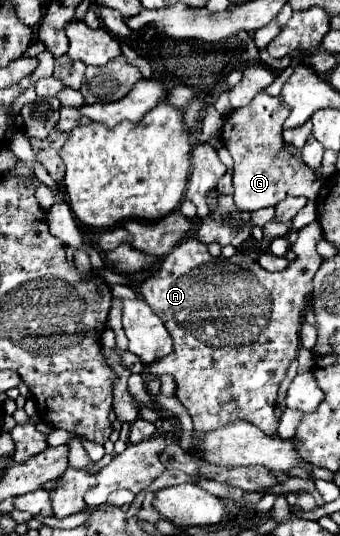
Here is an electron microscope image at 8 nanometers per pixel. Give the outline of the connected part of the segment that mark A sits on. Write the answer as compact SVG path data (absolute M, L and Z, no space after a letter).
M313 222L313 224L305 226L305 228L301 228L297 240L290 245L290 249L297 254L297 258L295 258L293 262L289 262L289 266L287 266L285 270L281 270L281 272L267 272L267 270L261 268L255 260L251 260L249 256L245 256L245 254L241 254L241 252L237 252L237 254L231 256L231 258L225 258L225 256L213 258L213 256L209 254L207 246L203 246L203 244L201 244L199 240L195 240L195 238L187 238L187 240L183 240L181 244L177 244L177 246L163 258L161 266L159 266L155 272L151 272L147 280L143 280L143 282L139 284L139 288L137 288L139 296L141 296L141 298L153 308L153 312L167 324L167 330L171 332L173 348L175 348L173 354L163 356L163 360L155 360L155 364L147 364L147 366L145 366L145 374L147 374L149 378L151 378L151 376L161 378L161 376L165 376L165 374L169 374L169 376L175 378L175 384L177 384L175 396L179 398L179 402L187 408L189 416L193 418L195 430L207 432L207 430L219 428L219 426L227 424L229 418L247 420L247 422L259 426L259 428L261 428L263 432L267 432L267 434L273 434L273 432L277 430L277 418L275 418L275 414L273 414L273 410L275 410L275 406L277 406L277 388L279 388L281 380L285 378L285 372L287 372L289 362L291 362L291 360L297 356L297 352L299 352L299 330L301 330L301 324L303 324L303 310L305 310L305 306L307 306L307 302L309 302L309 296L311 296L311 290L313 290L311 280L313 280L313 276L315 276L315 272L319 270L321 260L323 260L323 258L319 256L319 252L317 252L317 242L319 242L321 238L323 238L323 234L321 234L321 228L319 228L317 222Z

